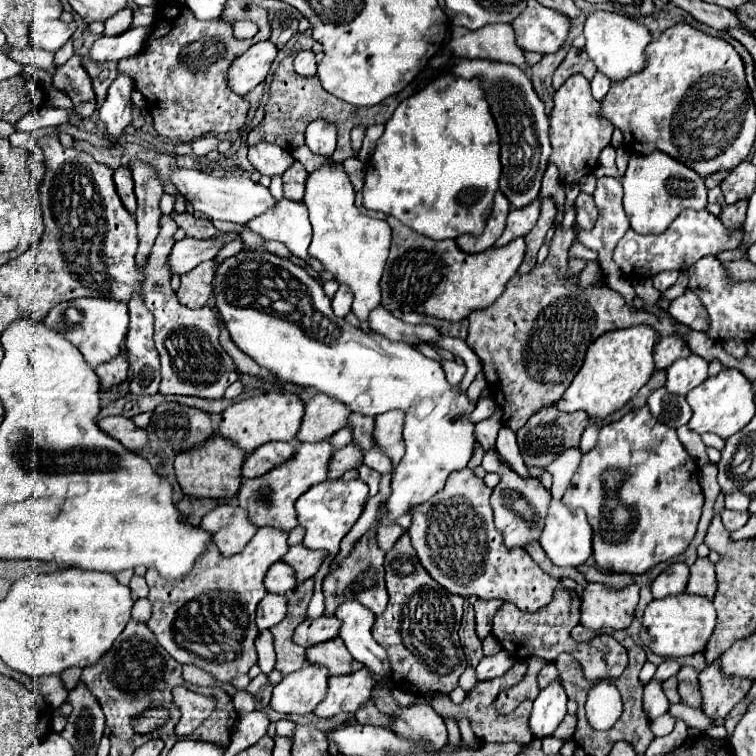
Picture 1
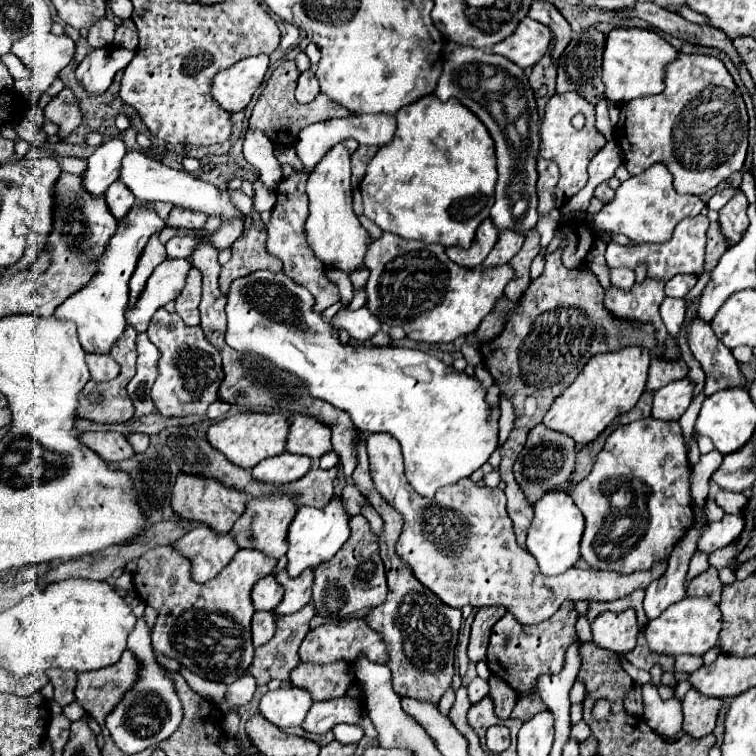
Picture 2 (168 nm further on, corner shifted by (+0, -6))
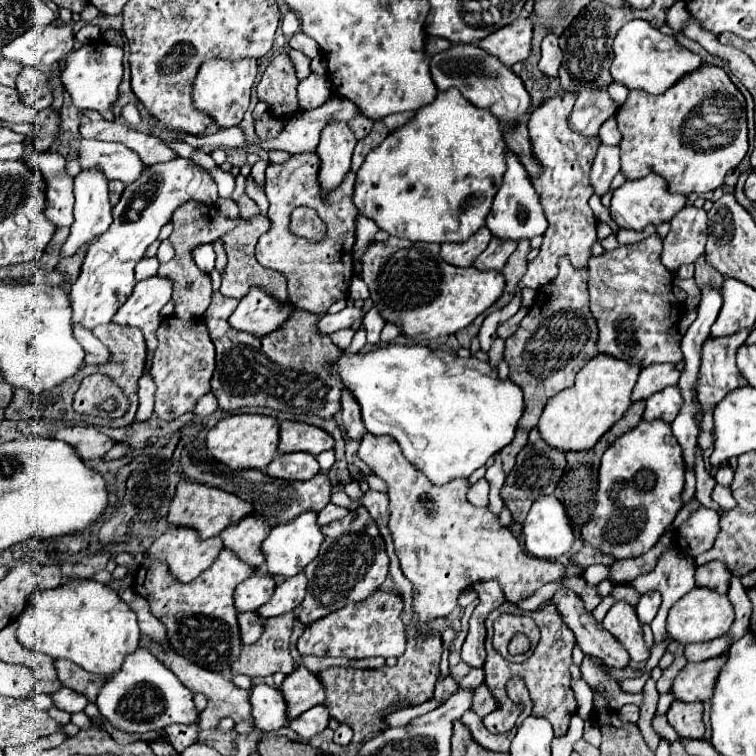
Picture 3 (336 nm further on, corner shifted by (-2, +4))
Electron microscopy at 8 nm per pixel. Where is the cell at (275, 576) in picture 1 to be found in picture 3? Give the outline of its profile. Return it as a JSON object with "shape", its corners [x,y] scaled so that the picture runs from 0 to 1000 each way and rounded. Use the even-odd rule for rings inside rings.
{"shape":[[[333,761],[325,769],[315,774],[310,782],[310,806],[315,811],[339,808],[344,800],[349,800],[365,779],[365,771],[354,761]]]}

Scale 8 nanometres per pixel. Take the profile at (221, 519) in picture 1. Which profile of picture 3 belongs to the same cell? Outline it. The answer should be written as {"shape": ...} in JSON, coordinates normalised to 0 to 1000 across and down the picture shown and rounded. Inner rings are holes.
{"shape":[[[225,697],[196,724],[196,737],[222,747],[225,761],[238,771],[257,769],[272,755],[294,729],[288,710],[265,716],[262,705],[249,697]]]}

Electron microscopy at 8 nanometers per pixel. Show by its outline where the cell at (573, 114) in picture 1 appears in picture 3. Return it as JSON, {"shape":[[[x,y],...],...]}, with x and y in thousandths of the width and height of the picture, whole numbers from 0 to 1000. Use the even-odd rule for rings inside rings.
{"shape":[[[757,123],[738,126],[733,131],[725,131],[714,142],[709,142],[698,157],[704,205],[712,213],[712,218],[717,221],[717,229],[701,234],[701,239],[714,258],[714,266],[717,266],[725,292],[728,292],[728,300],[717,316],[712,340],[704,348],[698,348],[698,358],[688,369],[680,396],[669,406],[648,414],[640,422],[632,448],[635,448],[635,459],[643,467],[651,456],[651,451],[656,448],[659,430],[664,425],[675,422],[688,409],[690,382],[693,380],[714,382],[717,377],[725,377],[728,372],[733,372],[733,366],[738,364],[738,343],[741,340],[751,340],[759,356],[772,356],[775,345],[780,343],[780,327],[783,327],[783,321],[791,319],[788,316],[788,287],[786,287],[783,276],[778,274],[778,263],[786,258],[786,250],[780,245],[780,221],[783,221],[783,213],[791,200],[791,187],[754,173],[749,157],[751,157],[751,147],[757,147],[757,142],[759,142]]]}

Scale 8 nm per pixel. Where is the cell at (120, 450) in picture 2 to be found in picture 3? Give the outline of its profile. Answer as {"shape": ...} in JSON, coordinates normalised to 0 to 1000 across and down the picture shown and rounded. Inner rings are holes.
{"shape":[[[87,565],[77,567],[66,578],[79,581],[93,591],[98,591],[103,604],[108,604],[111,610],[132,607],[151,589],[151,583],[138,573],[132,573],[127,565]]]}

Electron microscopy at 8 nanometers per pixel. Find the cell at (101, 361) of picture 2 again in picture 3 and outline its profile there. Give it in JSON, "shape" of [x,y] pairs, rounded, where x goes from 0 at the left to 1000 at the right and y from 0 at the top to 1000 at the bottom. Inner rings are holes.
{"shape":[[[98,427],[95,430],[95,440],[98,440],[98,448],[108,456],[111,462],[111,478],[114,483],[132,483],[135,478],[140,478],[140,472],[146,470],[143,462],[122,443],[122,438],[111,435],[108,430]]]}

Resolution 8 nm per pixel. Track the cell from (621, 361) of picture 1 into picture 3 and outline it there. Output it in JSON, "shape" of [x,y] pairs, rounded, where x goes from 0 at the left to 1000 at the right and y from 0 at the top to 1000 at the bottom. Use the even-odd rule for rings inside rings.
{"shape":[[[788,470],[783,478],[772,483],[772,488],[762,496],[759,512],[730,525],[712,560],[712,570],[717,581],[746,599],[751,597],[778,597],[791,581],[828,546],[833,538],[833,520],[841,509],[847,488],[839,483],[828,483],[812,472]]]}

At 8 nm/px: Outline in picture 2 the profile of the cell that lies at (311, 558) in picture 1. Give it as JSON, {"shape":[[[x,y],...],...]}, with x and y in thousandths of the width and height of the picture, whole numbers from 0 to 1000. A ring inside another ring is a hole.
{"shape":[[[378,753],[365,761],[368,771],[376,774],[378,784],[370,800],[362,806],[368,813],[384,813],[399,806],[413,792],[413,774],[415,774],[415,753],[399,755],[394,763],[384,763]]]}

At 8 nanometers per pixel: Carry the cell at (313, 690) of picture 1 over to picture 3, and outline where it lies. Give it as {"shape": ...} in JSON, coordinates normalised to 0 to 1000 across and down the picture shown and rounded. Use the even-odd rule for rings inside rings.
{"shape":[[[339,906],[331,914],[331,933],[333,933],[333,951],[336,962],[344,970],[360,970],[376,962],[378,954],[378,927],[373,927],[373,917],[354,906]]]}

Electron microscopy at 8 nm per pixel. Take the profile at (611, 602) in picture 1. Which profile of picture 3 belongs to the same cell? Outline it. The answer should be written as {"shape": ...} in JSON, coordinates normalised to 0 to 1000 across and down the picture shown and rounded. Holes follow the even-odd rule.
{"shape":[[[815,795],[796,824],[825,853],[836,874],[849,877],[860,869],[860,861],[849,845],[849,827],[836,800],[831,800],[828,795]]]}

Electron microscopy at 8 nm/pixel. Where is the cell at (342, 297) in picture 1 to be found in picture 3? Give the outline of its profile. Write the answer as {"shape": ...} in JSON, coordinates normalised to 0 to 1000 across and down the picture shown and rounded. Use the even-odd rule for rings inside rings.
{"shape":[[[450,435],[450,438],[439,440],[437,446],[439,446],[442,456],[444,456],[447,462],[452,462],[452,464],[455,464],[455,462],[458,462],[458,459],[466,454],[468,443],[471,443],[471,438],[466,438],[466,435]]]}

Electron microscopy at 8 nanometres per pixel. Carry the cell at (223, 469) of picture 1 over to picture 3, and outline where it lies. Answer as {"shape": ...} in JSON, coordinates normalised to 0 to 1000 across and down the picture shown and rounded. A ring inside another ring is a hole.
{"shape":[[[241,634],[233,644],[233,652],[230,652],[230,660],[225,665],[225,676],[222,676],[220,689],[230,697],[251,697],[251,700],[262,702],[265,713],[278,713],[278,710],[291,708],[294,700],[323,687],[331,679],[333,679],[333,671],[325,663],[320,663],[320,660],[315,660],[299,649]]]}

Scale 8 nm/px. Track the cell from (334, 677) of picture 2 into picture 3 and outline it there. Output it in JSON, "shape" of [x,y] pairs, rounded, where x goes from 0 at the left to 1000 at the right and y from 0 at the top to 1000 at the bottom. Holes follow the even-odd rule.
{"shape":[[[402,880],[392,882],[370,906],[370,917],[381,933],[378,948],[381,954],[397,948],[402,940],[407,940],[415,933],[426,933],[429,927],[429,911],[418,896],[418,890],[410,890]]]}

